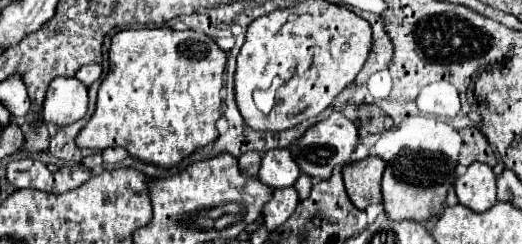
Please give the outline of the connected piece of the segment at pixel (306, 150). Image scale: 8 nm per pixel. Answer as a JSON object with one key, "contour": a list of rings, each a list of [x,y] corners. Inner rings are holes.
{"contour":[[[332,113],[328,119],[322,119],[314,123],[300,139],[298,143],[290,145],[290,153],[294,153],[294,159],[302,173],[314,177],[314,179],[330,179],[332,169],[340,163],[348,163],[354,147],[358,145],[358,131],[356,125],[346,119],[342,113]]]}

